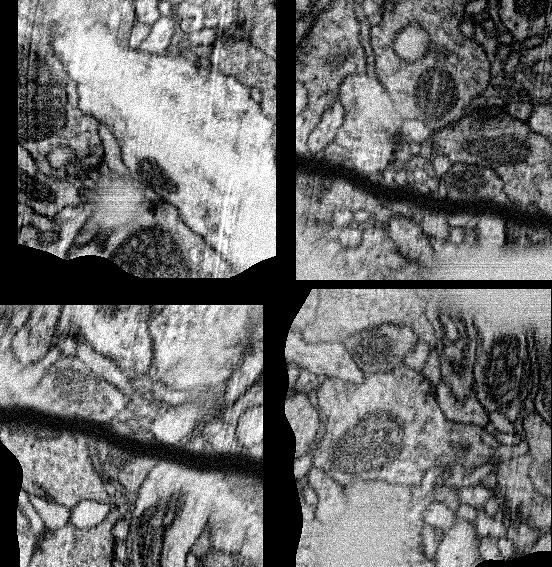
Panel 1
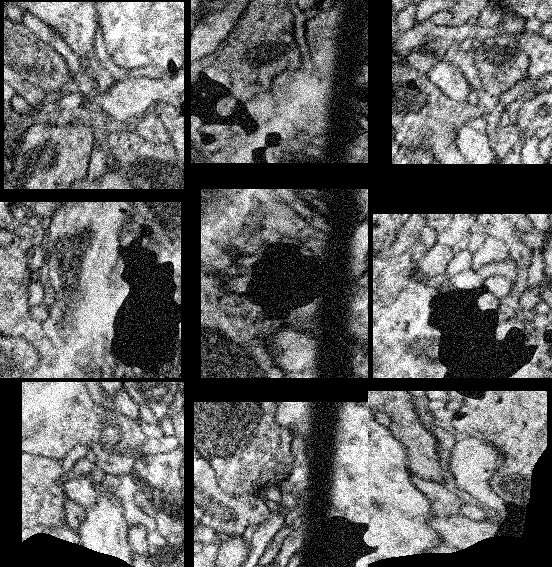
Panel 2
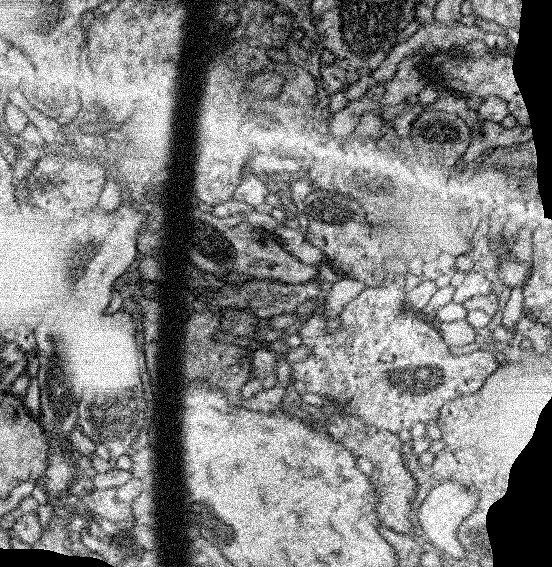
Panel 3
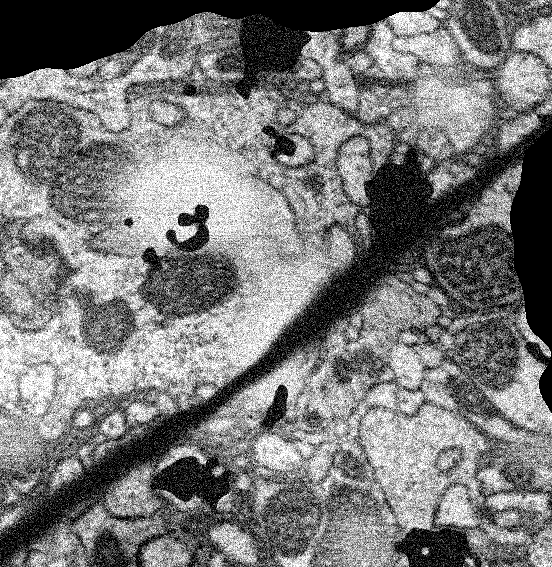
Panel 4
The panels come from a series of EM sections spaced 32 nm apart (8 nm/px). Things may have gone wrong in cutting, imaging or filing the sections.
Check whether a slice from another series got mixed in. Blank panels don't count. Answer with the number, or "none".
4

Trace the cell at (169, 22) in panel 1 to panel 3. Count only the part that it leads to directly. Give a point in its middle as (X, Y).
(267, 400)

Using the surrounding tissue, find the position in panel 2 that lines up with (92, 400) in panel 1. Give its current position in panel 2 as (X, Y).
(37, 62)

